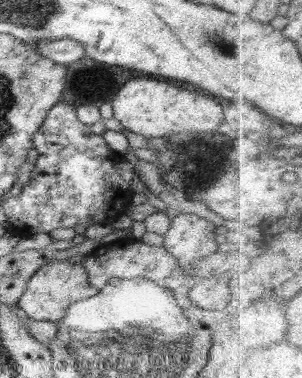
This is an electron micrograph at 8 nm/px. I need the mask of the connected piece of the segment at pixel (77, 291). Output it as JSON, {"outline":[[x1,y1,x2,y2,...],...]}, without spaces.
{"outline":[[57,259,43,265,27,283,26,291,20,296,17,305,28,318,36,321,60,321,68,308,77,301,92,297,99,292,90,285,88,272,80,263,71,263,68,259]]}

